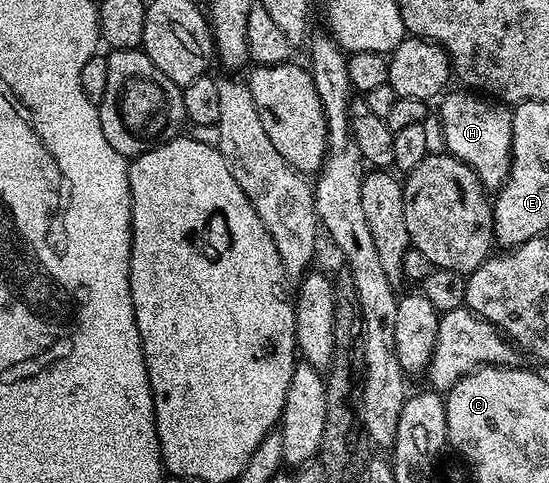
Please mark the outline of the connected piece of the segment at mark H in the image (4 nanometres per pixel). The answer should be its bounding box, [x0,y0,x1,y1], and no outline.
[437,91,512,189]

